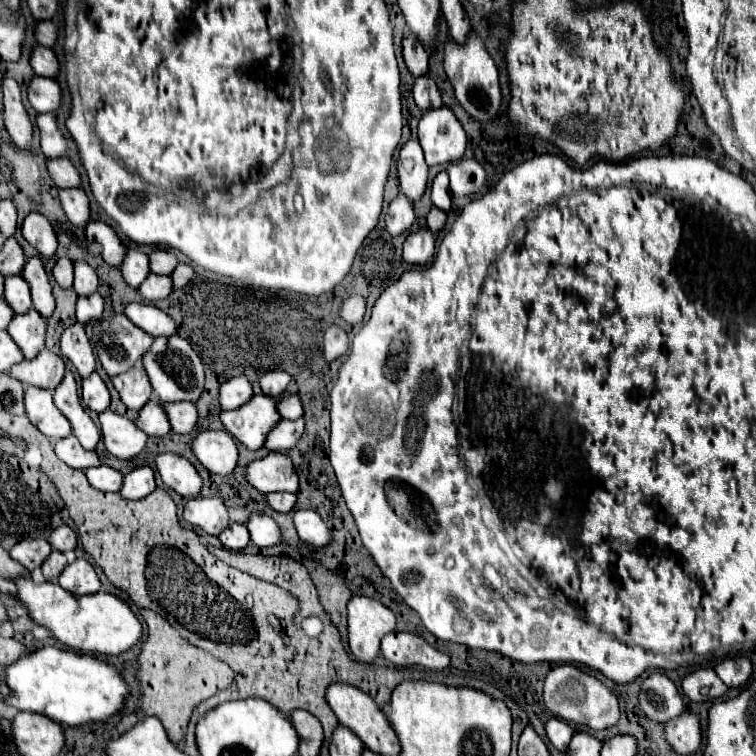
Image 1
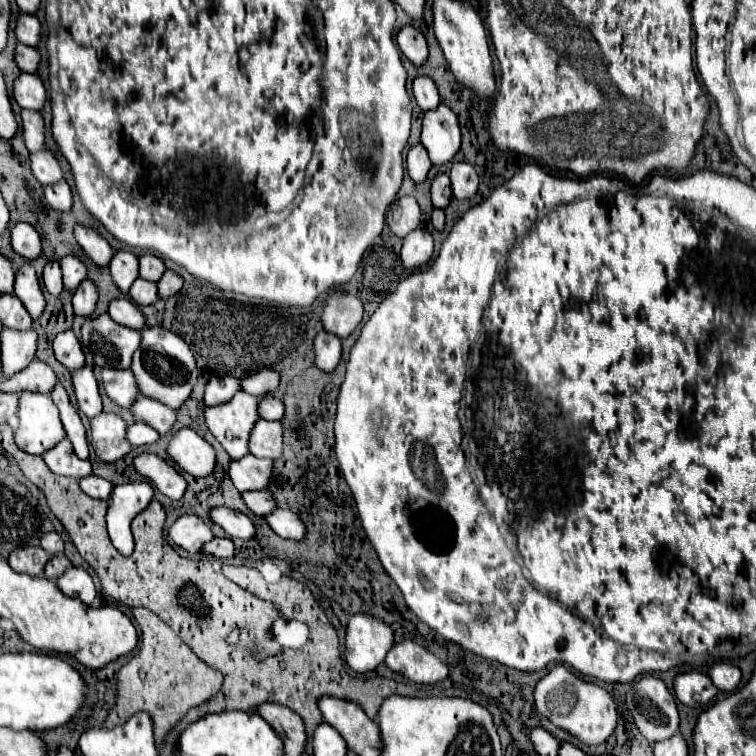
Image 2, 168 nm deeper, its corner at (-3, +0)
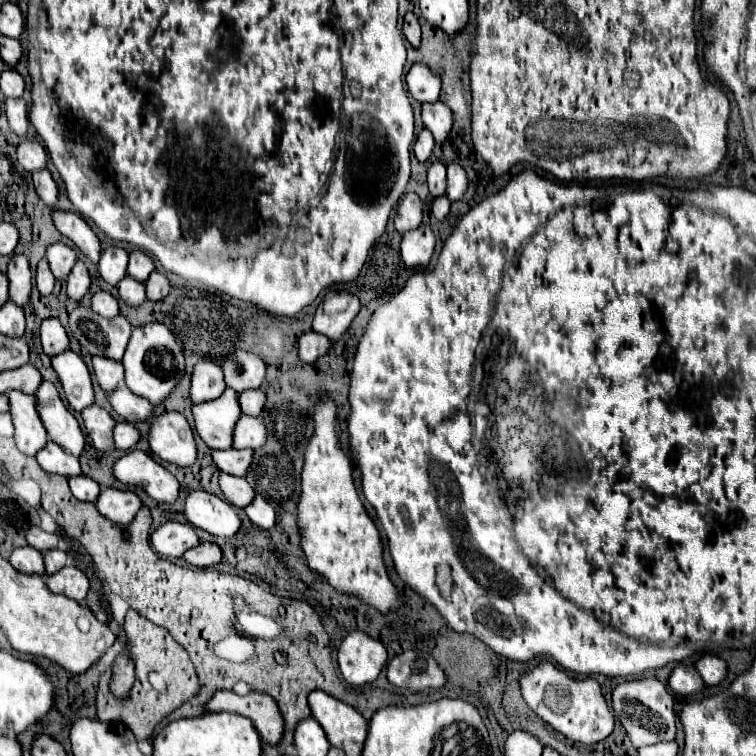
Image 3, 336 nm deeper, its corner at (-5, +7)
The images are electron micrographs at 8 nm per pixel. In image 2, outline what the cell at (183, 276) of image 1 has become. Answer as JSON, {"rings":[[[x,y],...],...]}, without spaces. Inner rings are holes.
{"rings":[[[166,271],[166,273],[162,275],[162,279],[158,281],[158,295],[160,295],[162,299],[166,299],[166,297],[178,293],[178,291],[182,289],[182,285],[184,285],[184,279],[182,279],[178,273]]]}

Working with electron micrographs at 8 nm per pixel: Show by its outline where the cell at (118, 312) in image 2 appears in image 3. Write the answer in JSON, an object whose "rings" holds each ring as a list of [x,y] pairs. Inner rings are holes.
{"rings":[[[98,290],[96,294],[92,294],[92,300],[90,300],[90,308],[104,316],[104,318],[114,318],[114,316],[120,316],[120,310],[118,310],[118,300],[114,296],[110,296],[108,292],[102,292]]]}

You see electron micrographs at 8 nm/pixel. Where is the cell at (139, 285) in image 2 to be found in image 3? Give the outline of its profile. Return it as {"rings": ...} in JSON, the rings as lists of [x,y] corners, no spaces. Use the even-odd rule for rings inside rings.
{"rings":[[[124,276],[118,284],[118,298],[122,302],[126,302],[128,306],[140,306],[146,300],[146,292],[144,292],[144,284],[138,280],[132,280],[130,276]]]}

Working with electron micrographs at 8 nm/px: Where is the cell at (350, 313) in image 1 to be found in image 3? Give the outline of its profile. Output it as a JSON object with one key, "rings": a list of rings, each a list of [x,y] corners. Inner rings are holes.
{"rings":[[[356,296],[350,298],[350,302],[344,310],[334,312],[334,314],[326,314],[324,308],[318,306],[318,310],[314,314],[314,320],[312,320],[312,330],[318,332],[318,334],[324,334],[332,342],[336,342],[348,330],[350,322],[358,314],[358,310],[360,310],[360,302],[358,302]]]}

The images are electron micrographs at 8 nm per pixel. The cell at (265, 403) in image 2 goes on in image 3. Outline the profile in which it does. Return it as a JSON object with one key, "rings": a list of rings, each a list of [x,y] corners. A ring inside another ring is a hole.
{"rings":[[[258,388],[258,390],[244,390],[238,394],[238,400],[240,400],[240,410],[248,416],[260,416],[262,414],[262,408],[264,408],[264,392]]]}

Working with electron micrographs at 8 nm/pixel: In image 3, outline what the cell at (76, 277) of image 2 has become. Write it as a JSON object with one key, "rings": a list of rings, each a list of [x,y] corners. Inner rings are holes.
{"rings":[[[56,242],[56,244],[50,244],[46,248],[44,258],[48,260],[48,266],[50,266],[54,278],[64,280],[68,276],[70,268],[72,268],[72,264],[76,262],[76,252],[70,246],[66,246],[62,242]]]}

